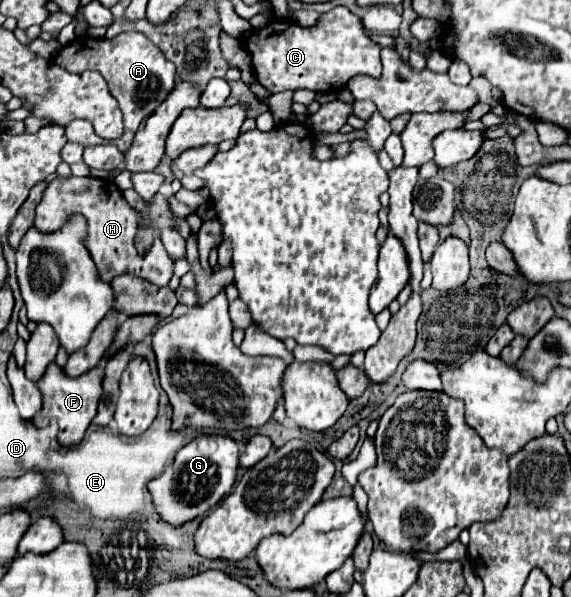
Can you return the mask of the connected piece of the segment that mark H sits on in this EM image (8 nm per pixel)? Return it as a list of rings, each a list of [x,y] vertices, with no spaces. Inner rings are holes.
[[[75,175],[55,177],[45,189],[41,203],[37,205],[35,227],[45,233],[55,231],[59,223],[71,213],[81,213],[87,217],[89,223],[87,247],[99,269],[101,279],[109,283],[117,275],[131,273],[157,287],[165,287],[169,283],[173,275],[173,259],[167,255],[161,239],[155,239],[145,255],[137,253],[135,235],[141,229],[142,216],[125,201],[123,193],[115,187],[113,181],[95,179],[95,177],[75,177]]]

